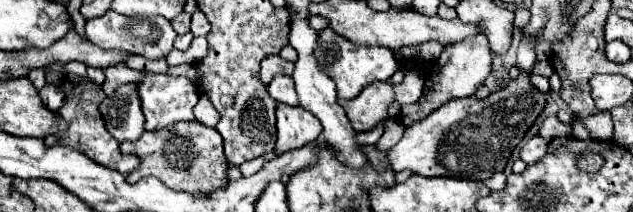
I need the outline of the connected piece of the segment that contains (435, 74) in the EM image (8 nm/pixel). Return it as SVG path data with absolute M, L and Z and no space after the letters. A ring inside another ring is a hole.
M477 34L477 36L471 36L471 38L465 38L457 44L451 44L451 46L445 46L445 50L441 52L439 60L435 62L431 74L425 78L427 84L425 84L425 94L419 98L419 102L415 104L409 104L409 106L403 106L401 108L401 116L399 116L399 122L409 128L411 124L423 120L425 116L429 116L433 110L437 110L439 106L443 106L445 102L453 100L453 98L465 98L465 96L473 96L477 86L485 82L485 78L489 76L491 72L491 50L487 48L487 36L483 34Z

